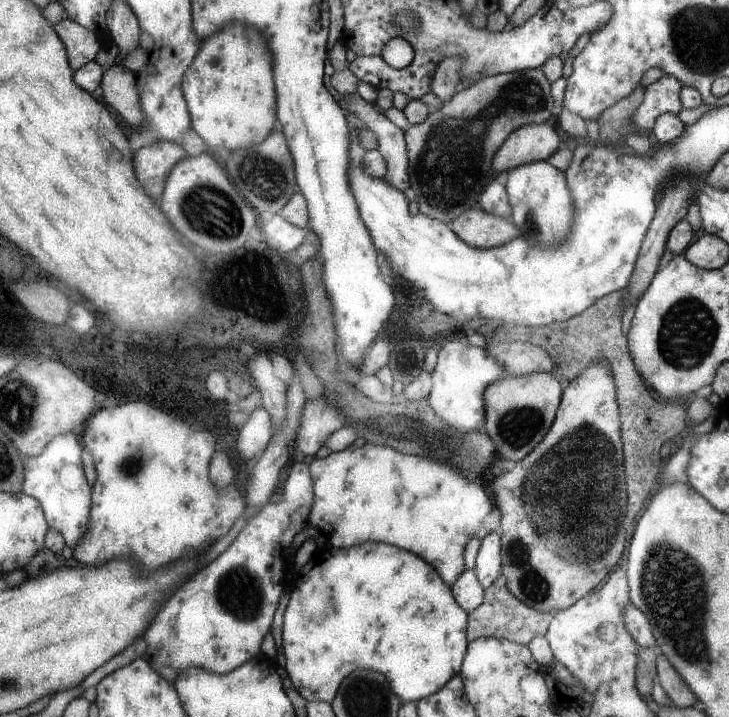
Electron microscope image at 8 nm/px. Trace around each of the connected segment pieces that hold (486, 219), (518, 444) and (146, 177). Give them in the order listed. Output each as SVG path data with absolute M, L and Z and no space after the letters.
M482 209L464 211L450 222L450 227L465 243L479 249L502 246L520 237L516 223Z
M548 372L506 375L487 386L487 420L484 430L495 441L497 454L502 459L519 461L530 454L551 430L559 405L562 404L563 391L555 375Z
M170 140L158 141L138 150L136 170L140 172L140 182L148 186L148 194L152 194L152 198L160 200L162 188L166 188L176 162L180 162L186 155L182 145Z

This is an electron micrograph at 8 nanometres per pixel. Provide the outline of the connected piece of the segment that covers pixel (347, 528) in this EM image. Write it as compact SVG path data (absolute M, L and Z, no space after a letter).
M365 443L362 447L352 446L346 448L346 450L333 452L329 456L326 456L326 458L314 458L309 466L311 469L311 477L314 479L315 501L312 505L308 522L310 526L323 531L334 548L348 548L352 544L360 544L360 542L366 542L366 540L374 540L374 542L388 542L388 544L394 544L394 546L412 550L414 554L420 554L420 558L426 558L439 571L439 575L449 587L459 580L460 572L464 570L464 558L462 556L464 556L466 542L470 540L470 536L480 536L480 539L484 538L484 534L480 532L482 520L494 510L494 504L492 504L490 496L486 494L486 486L482 481L476 480L476 482L472 482L472 480L464 478L464 472L460 472L458 468L448 466L446 462L438 462L438 460L432 460L432 458L426 458L426 456L404 454L394 450L390 446L370 443Z

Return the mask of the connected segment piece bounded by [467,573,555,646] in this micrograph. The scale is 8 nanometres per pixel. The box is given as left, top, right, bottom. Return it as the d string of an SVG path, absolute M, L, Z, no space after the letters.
M500 573L500 576L492 582L492 586L485 590L484 602L469 614L467 638L470 642L480 637L496 637L522 644L522 646L530 645L532 638L544 637L550 628L551 621L555 618L552 612L537 611L526 603L520 602L520 599L512 594L503 573Z

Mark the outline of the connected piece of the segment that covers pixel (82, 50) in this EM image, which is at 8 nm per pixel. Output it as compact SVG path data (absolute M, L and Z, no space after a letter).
M62 18L55 26L56 34L66 44L67 54L73 71L82 69L94 60L102 46L95 31L88 30L74 19Z

